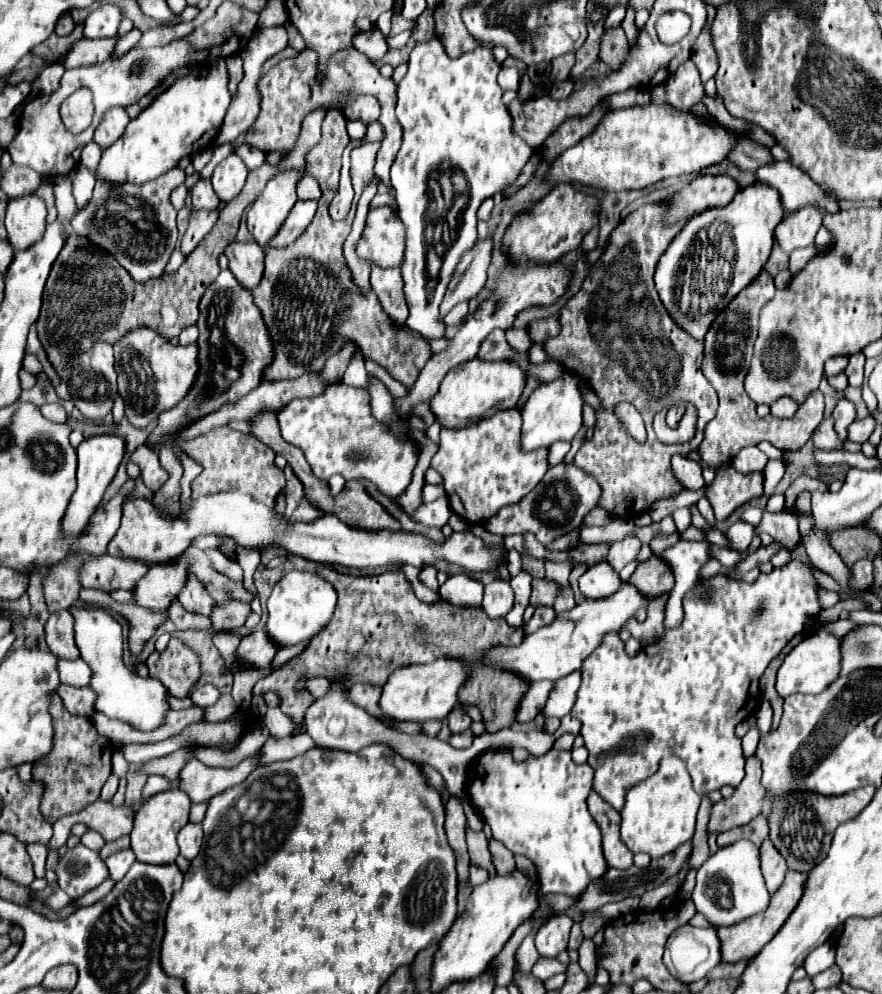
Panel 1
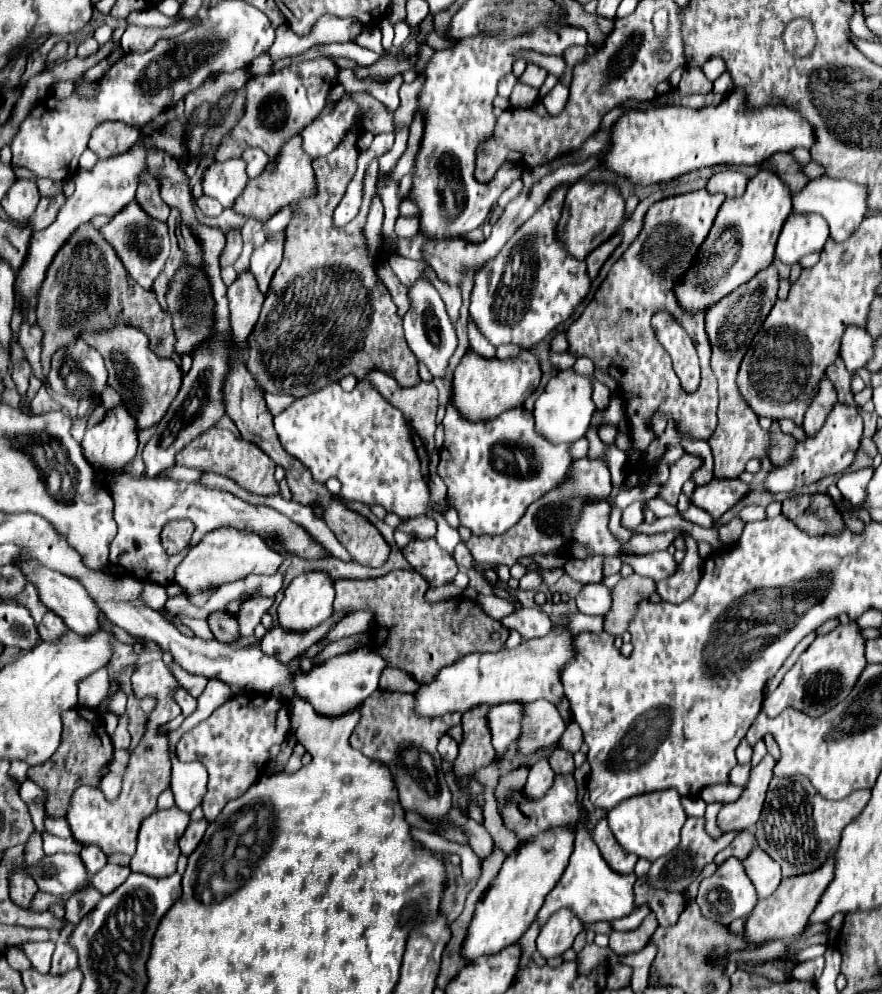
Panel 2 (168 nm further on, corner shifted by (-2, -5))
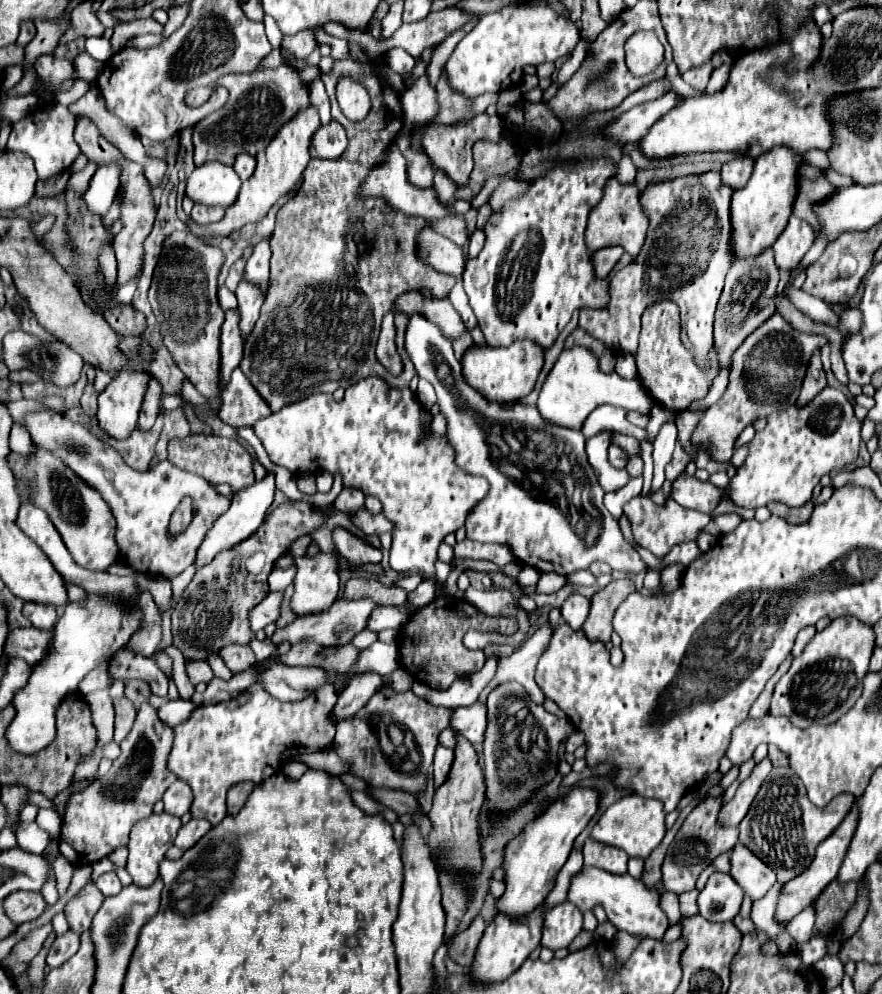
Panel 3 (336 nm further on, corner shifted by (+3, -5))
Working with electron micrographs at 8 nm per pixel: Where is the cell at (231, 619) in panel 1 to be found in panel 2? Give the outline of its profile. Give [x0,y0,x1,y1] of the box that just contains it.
[238,596,274,636]

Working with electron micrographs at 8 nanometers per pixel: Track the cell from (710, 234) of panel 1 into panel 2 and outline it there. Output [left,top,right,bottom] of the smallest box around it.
[674,170,790,312]

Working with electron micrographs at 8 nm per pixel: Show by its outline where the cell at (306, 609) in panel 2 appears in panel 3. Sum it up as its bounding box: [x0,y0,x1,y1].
[291,554,339,616]

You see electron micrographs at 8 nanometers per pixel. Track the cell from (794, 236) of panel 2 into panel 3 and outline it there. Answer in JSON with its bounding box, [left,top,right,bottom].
[773,216,815,270]

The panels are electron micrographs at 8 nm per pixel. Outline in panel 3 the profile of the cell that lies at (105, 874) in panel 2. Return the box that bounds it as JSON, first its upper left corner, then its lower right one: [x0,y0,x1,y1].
[95,872,121,896]

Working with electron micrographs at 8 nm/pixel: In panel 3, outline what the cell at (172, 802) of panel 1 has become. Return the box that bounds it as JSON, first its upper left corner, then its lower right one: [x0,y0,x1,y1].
[127,814,181,886]

